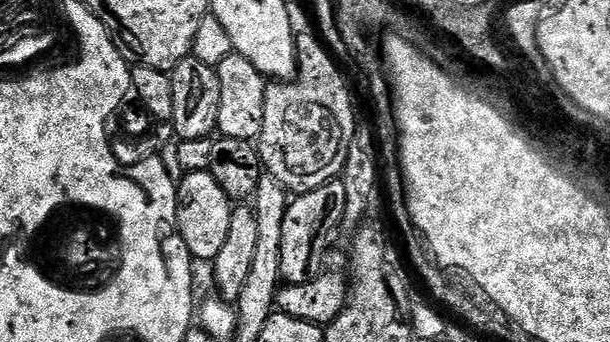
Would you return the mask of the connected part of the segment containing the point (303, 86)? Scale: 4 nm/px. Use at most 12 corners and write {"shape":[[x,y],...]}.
{"shape":[[313,34],[268,84],[257,138],[291,195],[336,180],[357,137],[347,81]]}

